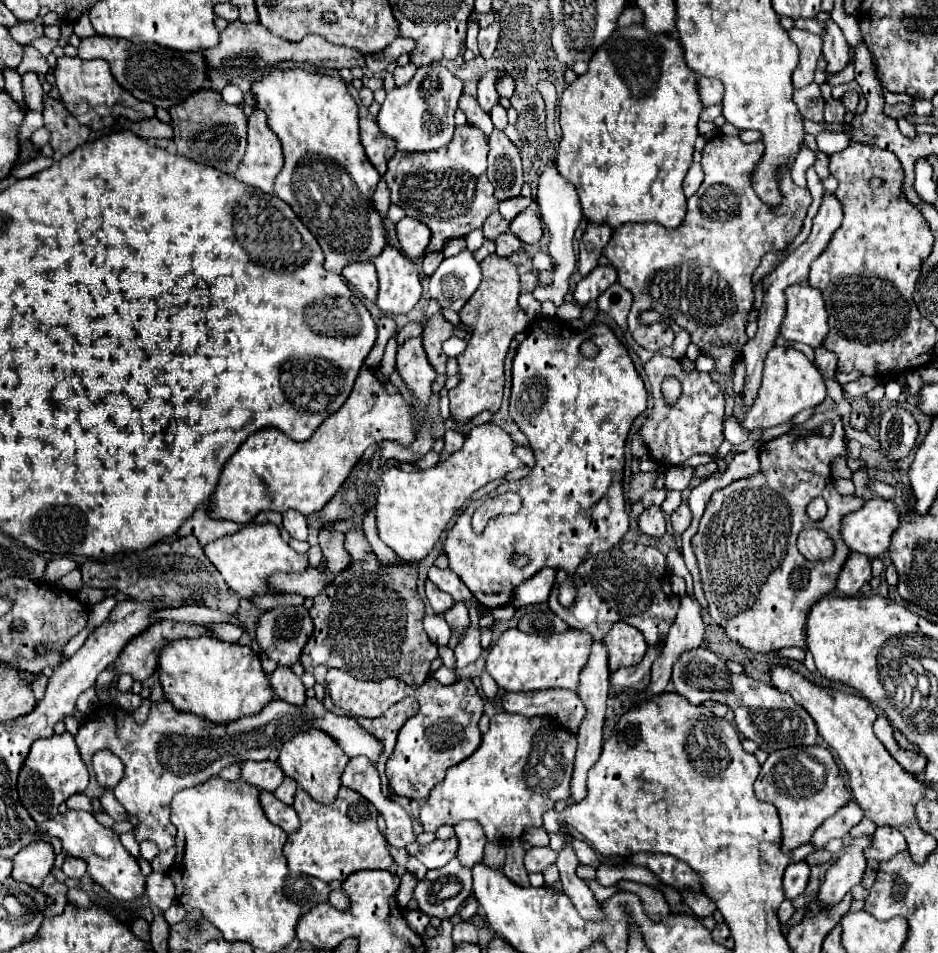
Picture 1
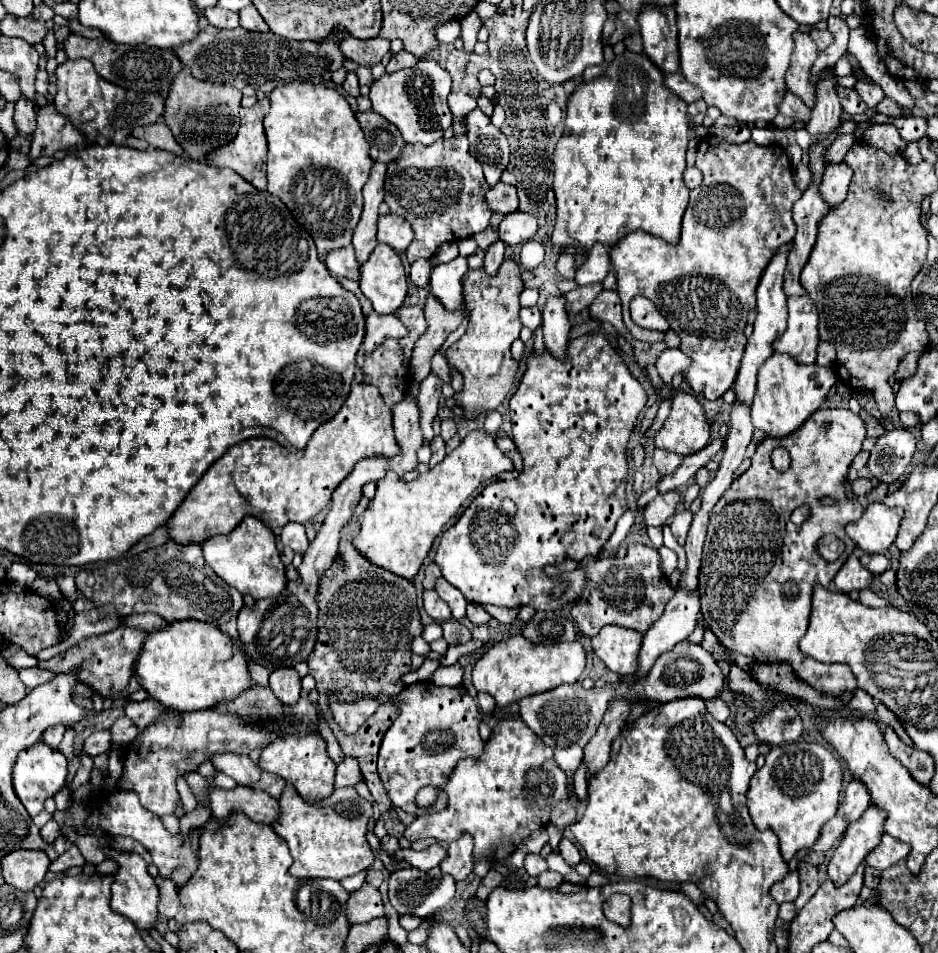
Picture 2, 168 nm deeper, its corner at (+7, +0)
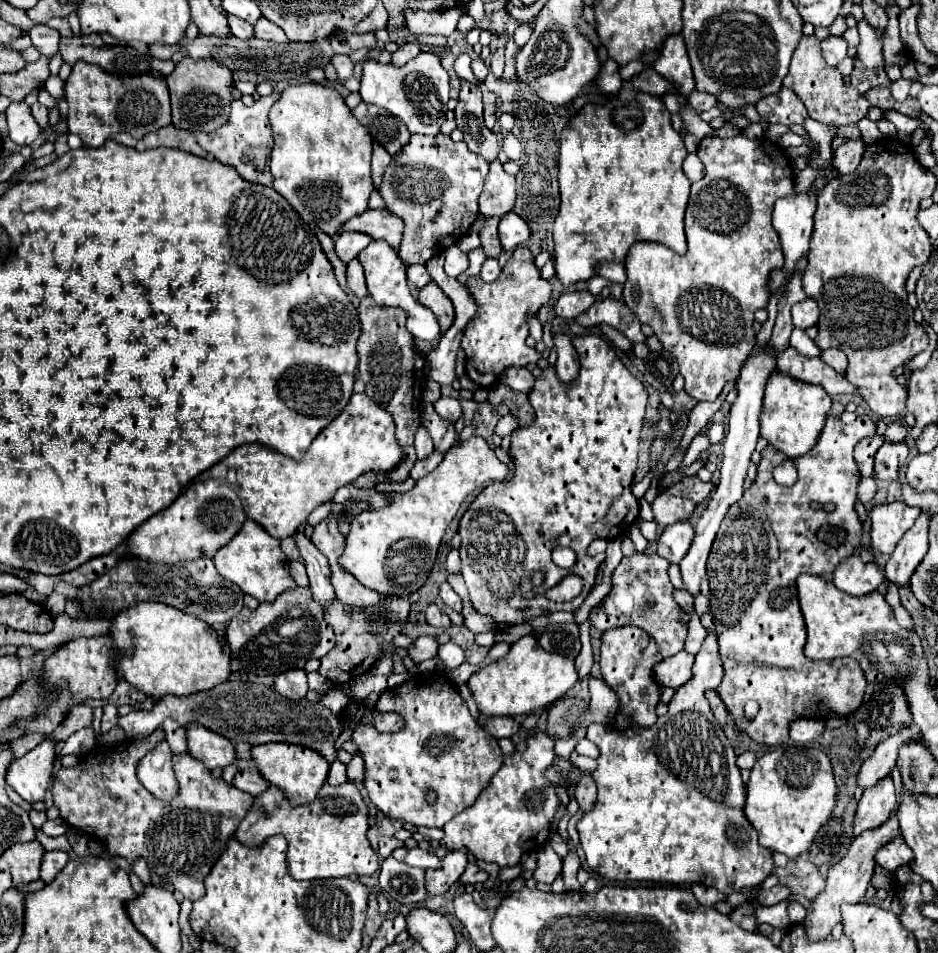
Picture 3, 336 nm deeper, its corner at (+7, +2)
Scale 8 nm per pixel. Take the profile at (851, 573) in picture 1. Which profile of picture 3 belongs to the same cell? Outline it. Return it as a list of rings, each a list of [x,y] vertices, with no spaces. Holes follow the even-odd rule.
[[[850,556],[834,572],[834,584],[838,590],[850,596],[864,596],[874,592],[884,582],[876,562],[862,562],[860,556]]]

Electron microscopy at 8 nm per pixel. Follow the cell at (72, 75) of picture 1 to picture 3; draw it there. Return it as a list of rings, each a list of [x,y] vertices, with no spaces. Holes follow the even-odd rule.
[[[76,62],[72,66],[70,78],[66,80],[66,102],[70,106],[70,112],[68,112],[68,118],[66,118],[68,130],[72,134],[78,134],[82,138],[84,146],[102,146],[104,140],[108,140],[116,132],[128,132],[136,140],[142,140],[144,134],[156,132],[156,130],[160,130],[160,128],[164,128],[164,126],[168,126],[172,122],[168,86],[166,86],[166,82],[162,78],[154,78],[152,74],[134,76],[132,78],[132,90],[130,90],[122,82],[122,78],[104,72],[100,66],[88,64],[88,62]]]

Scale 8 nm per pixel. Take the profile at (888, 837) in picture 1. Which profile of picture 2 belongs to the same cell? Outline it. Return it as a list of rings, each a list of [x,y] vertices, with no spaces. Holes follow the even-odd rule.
[[[884,834],[880,844],[866,856],[866,864],[872,868],[878,868],[878,870],[886,870],[892,864],[896,864],[898,860],[904,860],[908,856],[908,852],[910,852],[908,844]]]

